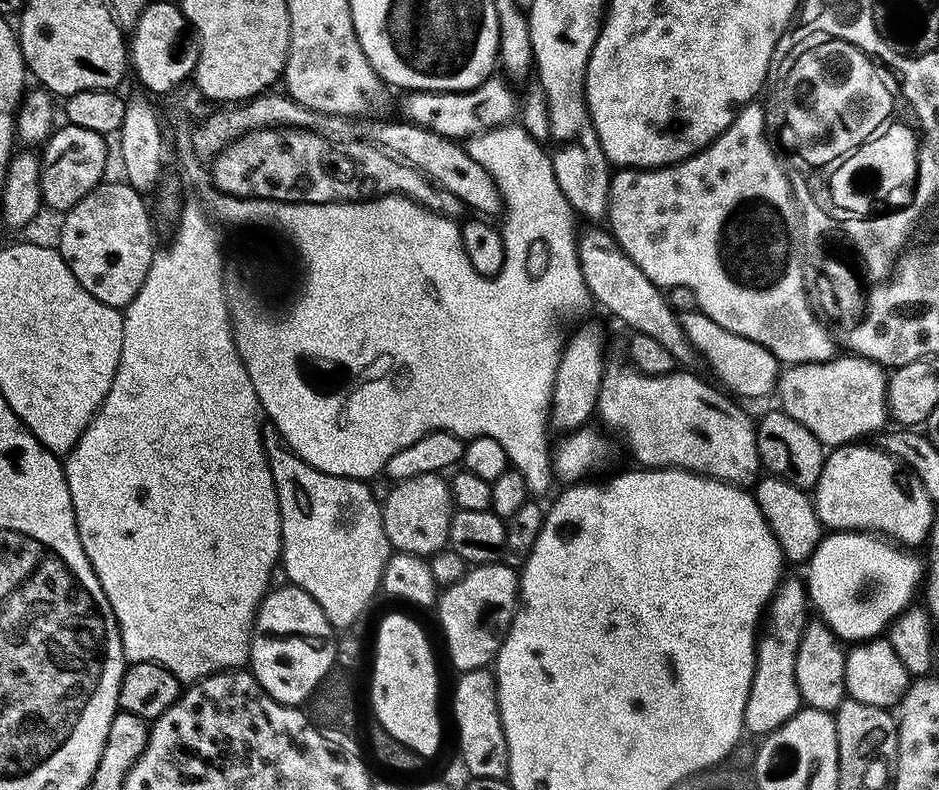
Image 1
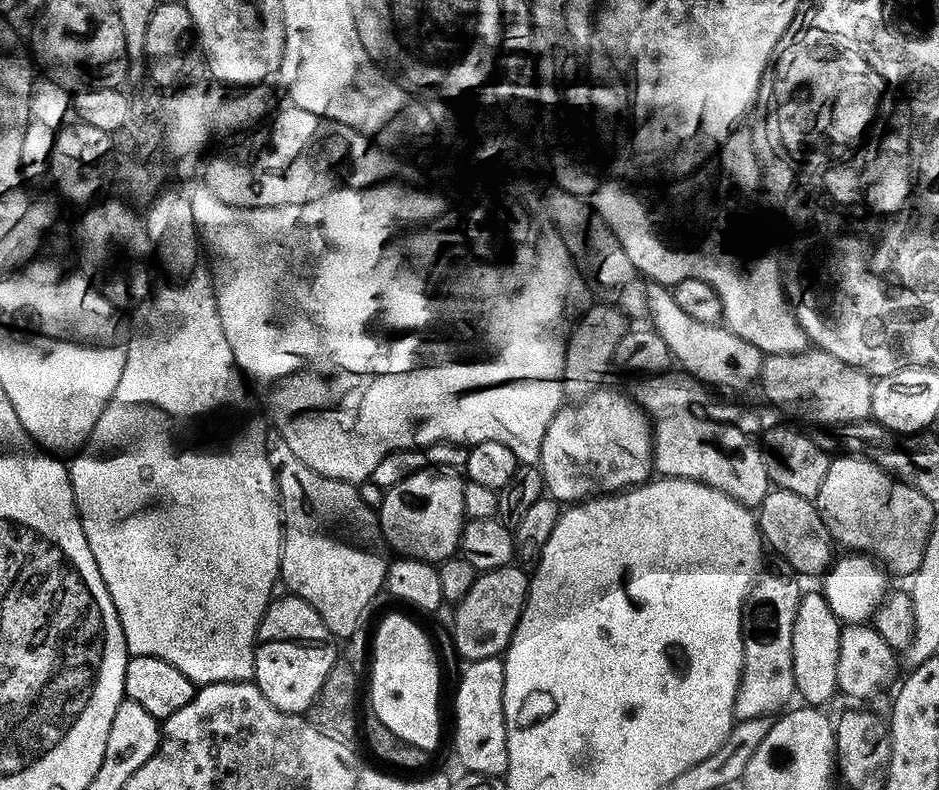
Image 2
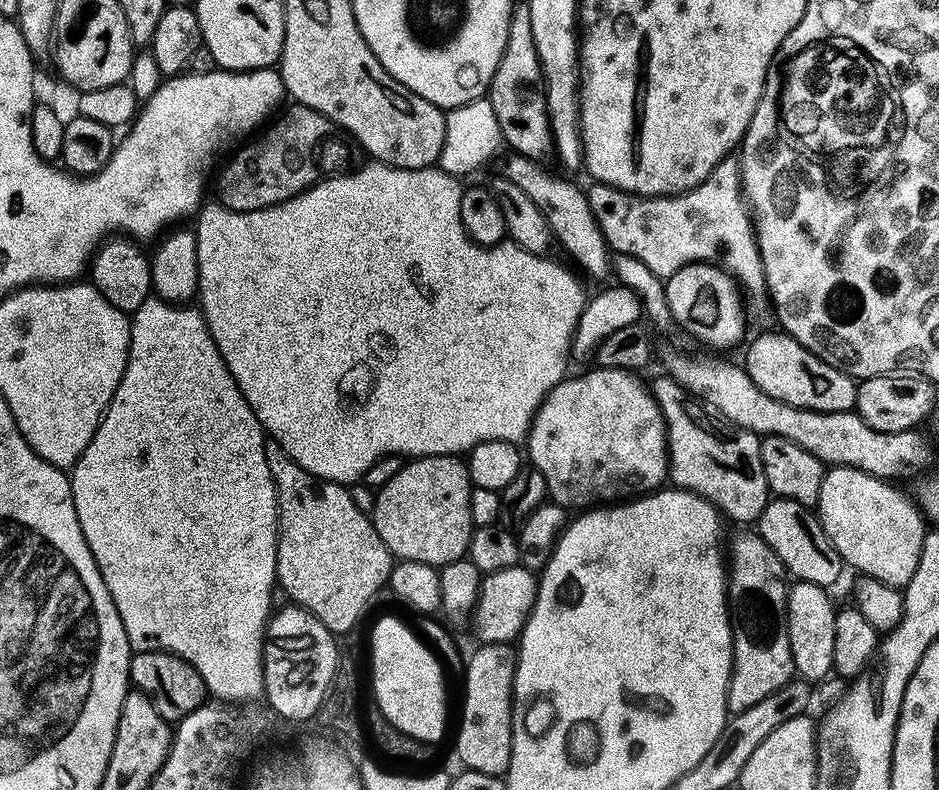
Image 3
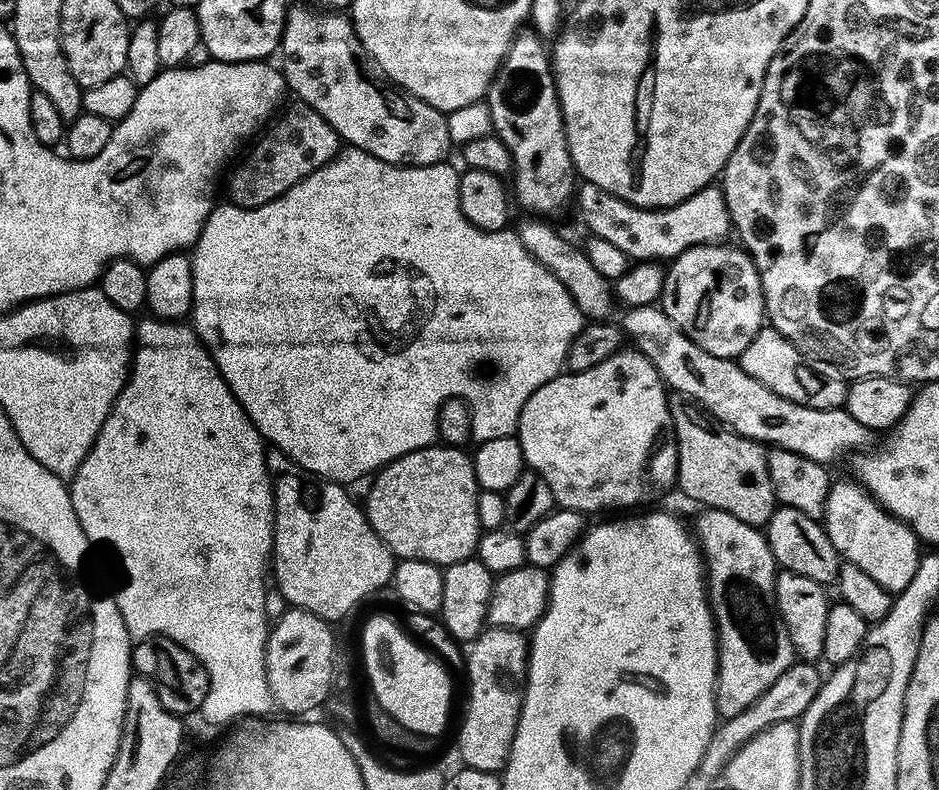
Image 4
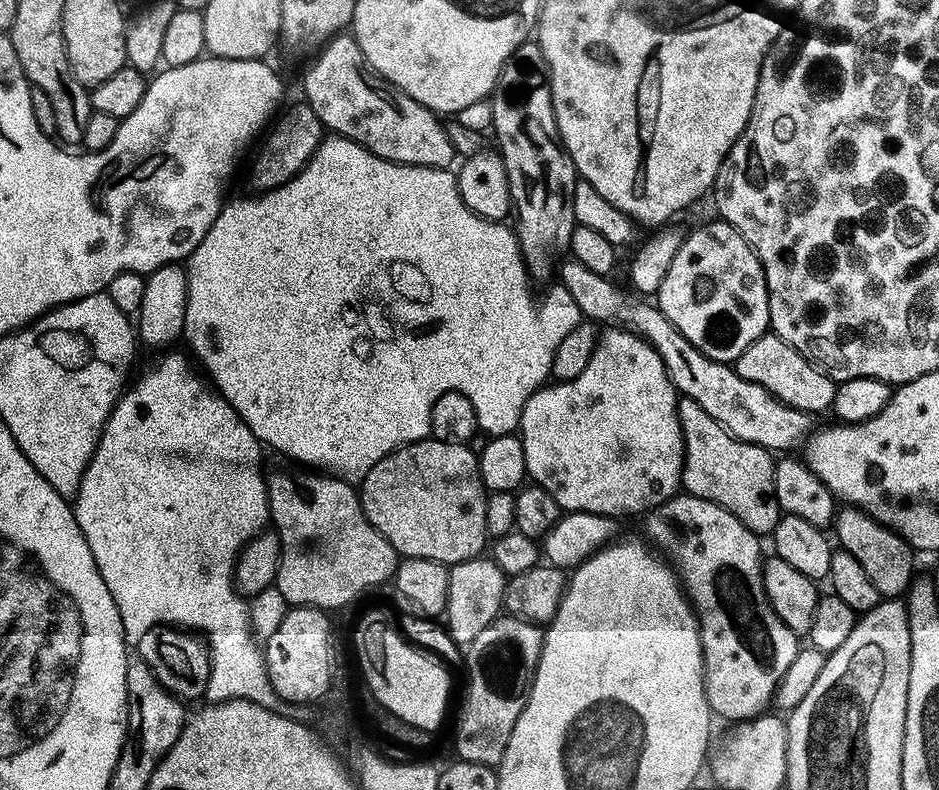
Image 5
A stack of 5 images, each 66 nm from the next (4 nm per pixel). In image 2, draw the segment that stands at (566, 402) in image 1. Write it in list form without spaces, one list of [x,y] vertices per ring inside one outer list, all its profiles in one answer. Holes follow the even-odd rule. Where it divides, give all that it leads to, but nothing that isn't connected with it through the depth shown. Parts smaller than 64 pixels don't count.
[[[608,302],[596,303],[598,304],[593,303],[587,309],[588,313],[585,311],[577,319],[568,336],[566,362],[563,363],[564,392],[574,400],[587,396],[605,383],[604,375],[607,374],[608,368],[613,367],[612,354],[615,346],[630,328],[629,318],[620,309]]]

